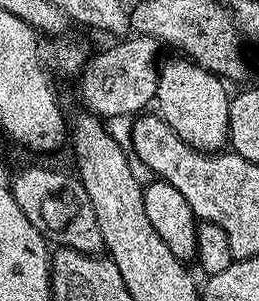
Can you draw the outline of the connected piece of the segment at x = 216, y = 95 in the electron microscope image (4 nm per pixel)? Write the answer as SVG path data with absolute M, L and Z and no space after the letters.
M176 57L168 64L159 68L160 80L156 90L155 102L160 103L159 114L186 141L186 145L193 147L195 151L216 153L220 146L228 143L228 122L230 121L230 109L228 101L230 91L227 91L225 80L220 76L200 67L187 57Z

